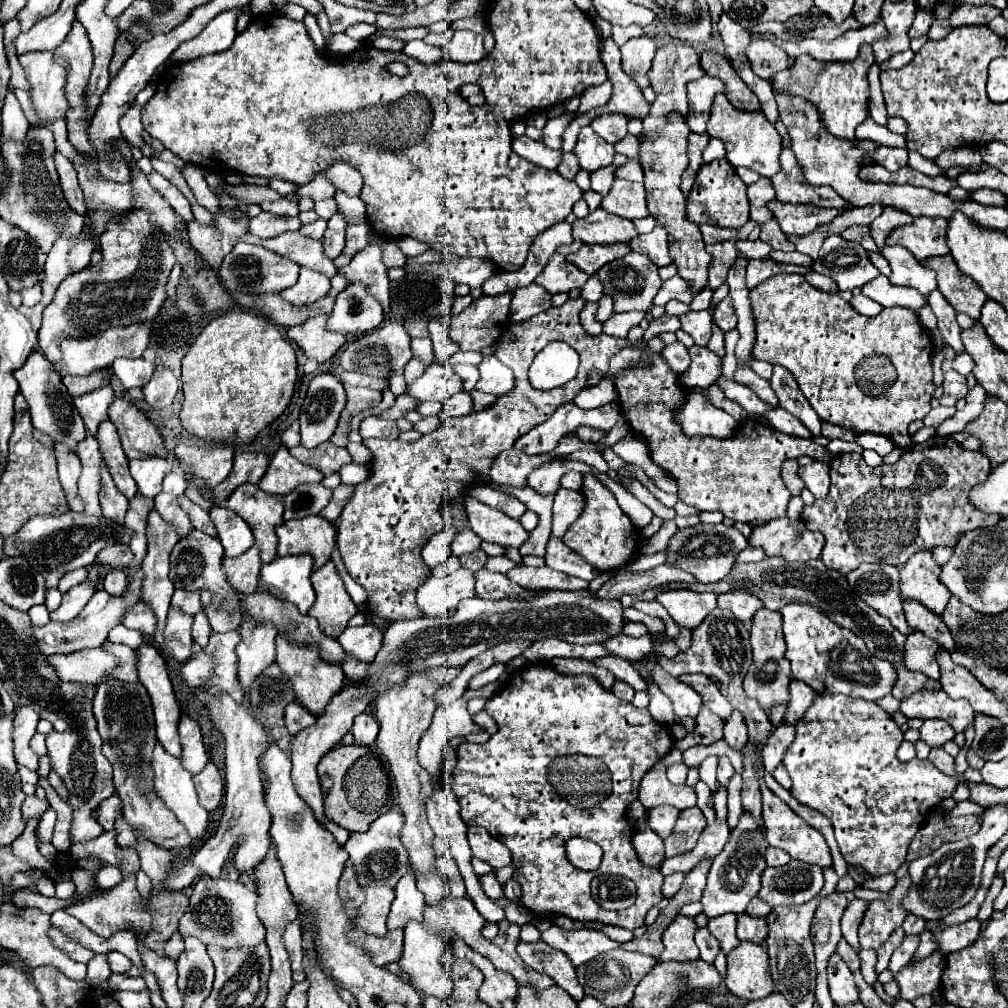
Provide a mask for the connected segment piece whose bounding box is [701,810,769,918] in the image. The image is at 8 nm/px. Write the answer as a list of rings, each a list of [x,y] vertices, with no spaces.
[[[743,810],[737,826],[729,834],[725,848],[719,852],[719,856],[715,856],[713,866],[709,870],[707,886],[705,886],[703,898],[701,898],[703,914],[707,918],[713,918],[713,916],[719,916],[725,912],[741,914],[747,908],[751,898],[755,898],[761,888],[761,874],[767,868],[767,864],[765,864],[767,848],[769,848],[769,844],[763,834],[763,828],[757,824],[757,820],[753,818],[751,812]]]

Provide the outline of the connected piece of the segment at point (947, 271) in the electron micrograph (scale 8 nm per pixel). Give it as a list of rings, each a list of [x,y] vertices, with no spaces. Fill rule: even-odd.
[[[935,256],[923,264],[937,272],[937,288],[945,296],[945,300],[957,312],[967,314],[973,320],[979,320],[987,296],[979,288],[975,288],[975,284],[971,284],[971,280],[963,276],[963,272],[959,272],[953,256]]]

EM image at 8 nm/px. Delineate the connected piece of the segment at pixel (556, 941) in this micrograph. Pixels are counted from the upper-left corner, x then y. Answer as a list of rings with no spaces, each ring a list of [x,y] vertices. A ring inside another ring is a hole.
[[[551,924],[551,928],[547,928],[547,932],[541,934],[541,940],[547,942],[551,948],[565,952],[573,962],[573,966],[581,966],[603,952],[619,948],[619,942],[611,940],[601,930],[593,928],[565,930],[559,928],[557,924]]]

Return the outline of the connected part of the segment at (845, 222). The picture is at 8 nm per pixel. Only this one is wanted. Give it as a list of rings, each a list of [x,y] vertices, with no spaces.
[[[871,204],[871,206],[863,206],[863,208],[851,208],[847,212],[841,212],[833,226],[835,226],[835,234],[841,234],[847,226],[855,226],[855,224],[871,224],[879,214],[881,214],[883,206],[881,204]]]

